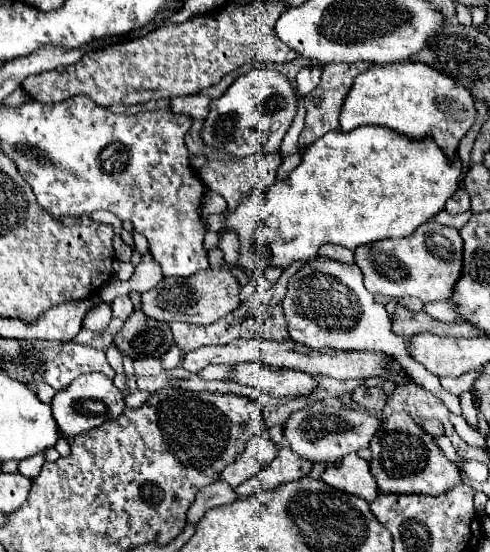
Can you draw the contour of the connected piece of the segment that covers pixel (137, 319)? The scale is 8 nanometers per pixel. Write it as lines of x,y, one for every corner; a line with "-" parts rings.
131,292
129,297
134,305
133,315
125,321
123,329
117,333
115,345
131,359
165,355
173,345
169,323
151,319
143,313
140,293

